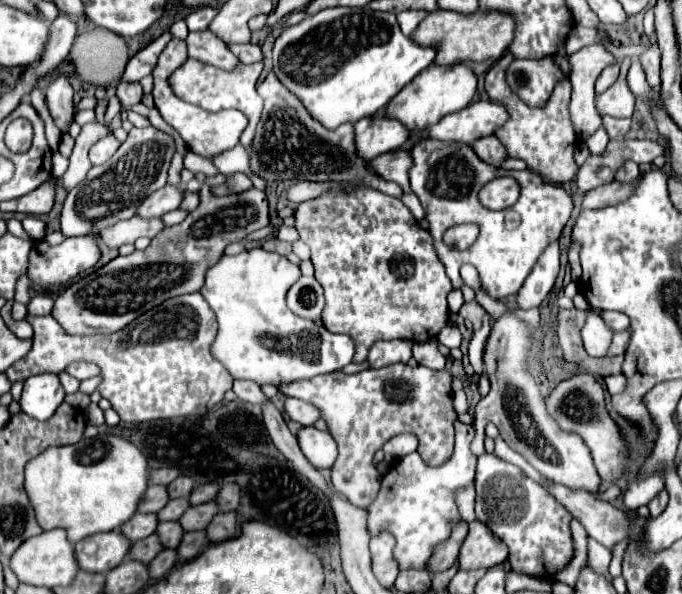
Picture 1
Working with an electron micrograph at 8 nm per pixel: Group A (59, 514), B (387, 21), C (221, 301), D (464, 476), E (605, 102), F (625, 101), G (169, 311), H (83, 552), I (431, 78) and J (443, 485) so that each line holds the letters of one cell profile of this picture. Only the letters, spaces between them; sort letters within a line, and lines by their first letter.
A
B
C
D J
E F
G
H
I

